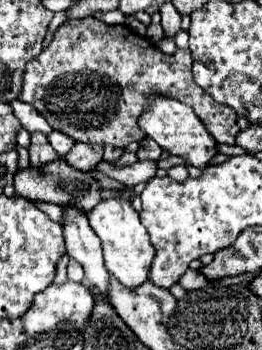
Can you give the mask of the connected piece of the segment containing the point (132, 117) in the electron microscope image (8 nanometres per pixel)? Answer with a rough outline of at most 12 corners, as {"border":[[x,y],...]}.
{"border":[[63,22],[19,100],[75,142],[125,148],[145,96],[195,110],[219,144],[237,114],[123,24]]}

